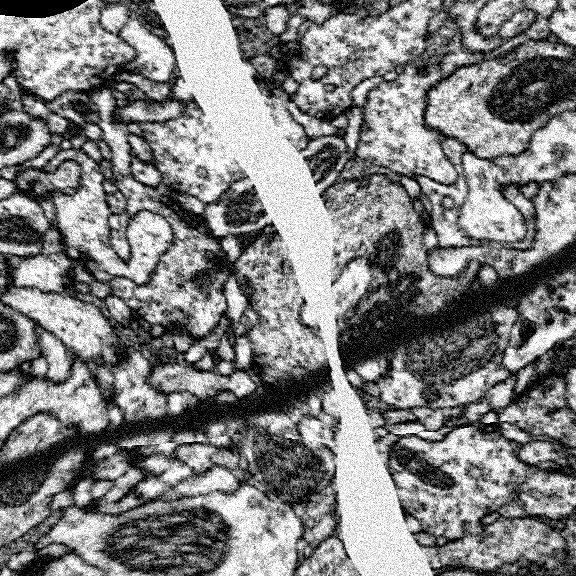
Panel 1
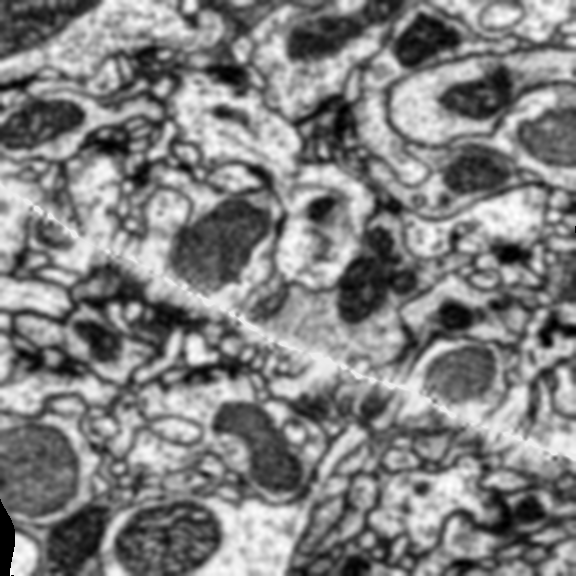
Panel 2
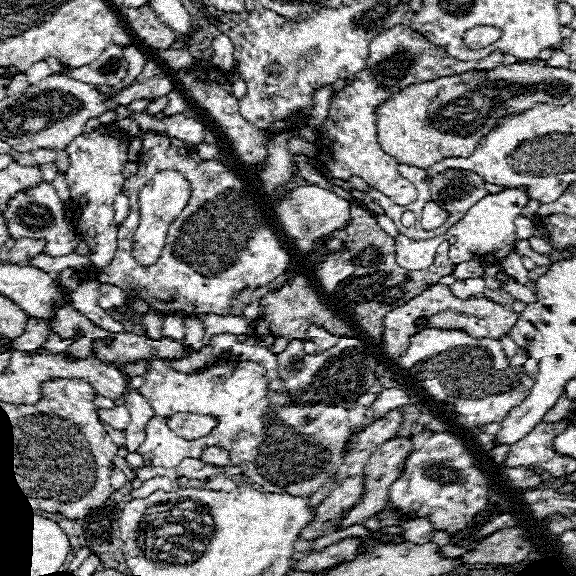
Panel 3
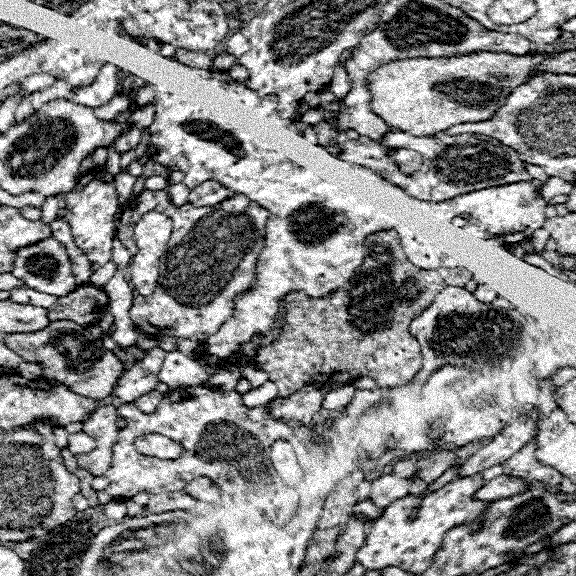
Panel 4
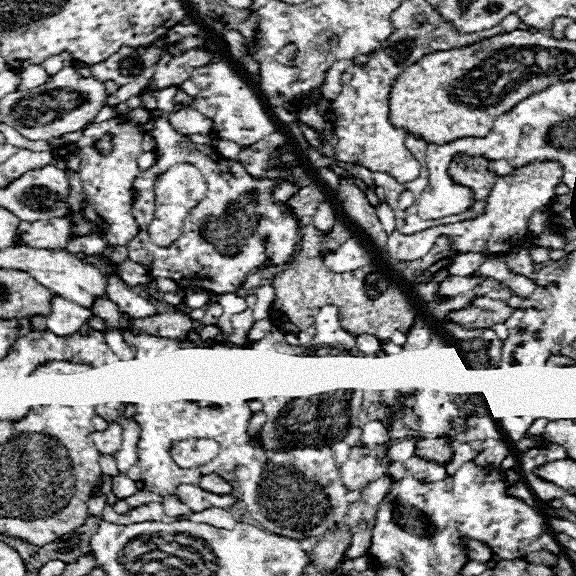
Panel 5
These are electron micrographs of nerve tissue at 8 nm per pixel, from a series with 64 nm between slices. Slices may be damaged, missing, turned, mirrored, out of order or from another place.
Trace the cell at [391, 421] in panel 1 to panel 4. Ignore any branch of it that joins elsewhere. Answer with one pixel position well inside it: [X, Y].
[433, 467]

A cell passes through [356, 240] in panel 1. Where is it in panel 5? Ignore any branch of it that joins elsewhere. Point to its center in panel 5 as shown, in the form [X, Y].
[382, 299]

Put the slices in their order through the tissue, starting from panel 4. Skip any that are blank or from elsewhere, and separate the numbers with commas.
4, 2, 3, 5, 1

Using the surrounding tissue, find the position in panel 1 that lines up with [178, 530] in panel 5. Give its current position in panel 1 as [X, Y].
[183, 503]

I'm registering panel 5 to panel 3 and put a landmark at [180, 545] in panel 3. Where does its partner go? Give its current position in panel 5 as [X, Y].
[175, 574]

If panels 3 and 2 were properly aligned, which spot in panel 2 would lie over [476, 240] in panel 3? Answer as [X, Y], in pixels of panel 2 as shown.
[497, 230]

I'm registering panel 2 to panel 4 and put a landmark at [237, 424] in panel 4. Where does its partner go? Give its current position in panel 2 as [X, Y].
[247, 403]

